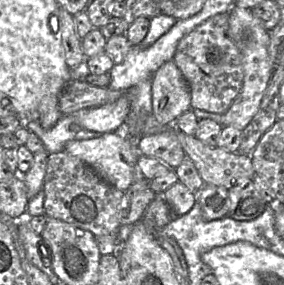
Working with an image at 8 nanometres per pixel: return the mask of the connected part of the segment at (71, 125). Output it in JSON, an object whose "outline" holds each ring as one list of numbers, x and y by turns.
{"outline":[[72,115,63,116,49,129,43,128,38,121,24,121,23,126,39,137,49,154,64,151,65,145,70,141,93,139,101,135,81,127]]}

